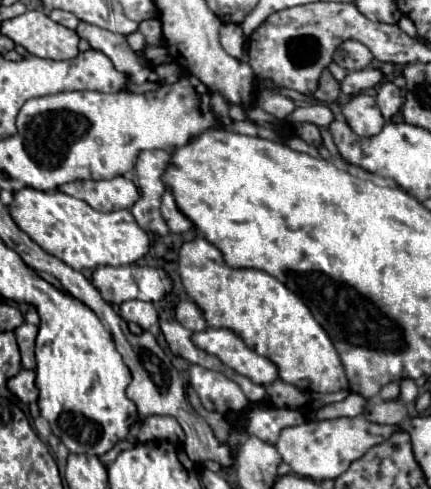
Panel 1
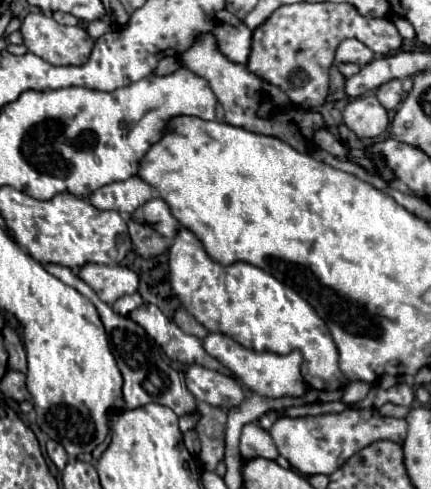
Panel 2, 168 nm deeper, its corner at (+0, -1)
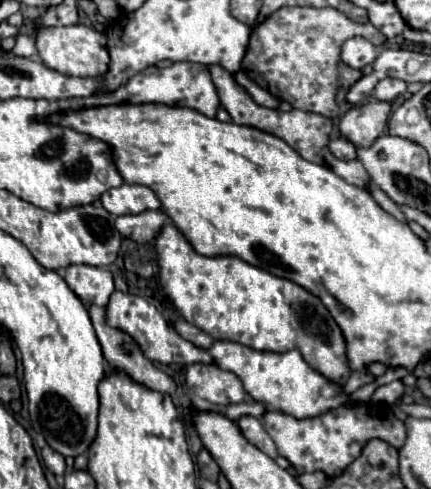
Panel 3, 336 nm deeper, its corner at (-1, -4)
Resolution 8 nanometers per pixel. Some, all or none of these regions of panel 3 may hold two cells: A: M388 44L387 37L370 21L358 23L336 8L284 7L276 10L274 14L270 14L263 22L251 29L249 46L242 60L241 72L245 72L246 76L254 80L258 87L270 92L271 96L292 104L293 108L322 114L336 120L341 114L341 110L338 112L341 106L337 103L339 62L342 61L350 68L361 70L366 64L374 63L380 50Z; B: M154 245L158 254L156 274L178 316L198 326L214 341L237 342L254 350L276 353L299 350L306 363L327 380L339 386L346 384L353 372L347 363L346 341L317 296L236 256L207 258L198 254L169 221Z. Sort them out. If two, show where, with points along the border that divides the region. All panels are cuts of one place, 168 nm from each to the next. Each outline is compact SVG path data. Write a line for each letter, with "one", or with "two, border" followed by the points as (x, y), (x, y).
A: two, border (380, 49), (365, 37), (350, 37), (340, 48), (341, 60)
B: one

